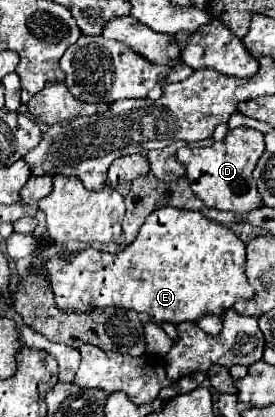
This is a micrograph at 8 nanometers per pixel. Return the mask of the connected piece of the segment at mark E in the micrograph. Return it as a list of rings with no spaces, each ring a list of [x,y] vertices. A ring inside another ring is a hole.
[[[160,207],[148,215],[140,227],[136,239],[120,253],[106,253],[94,247],[84,247],[80,251],[66,253],[64,247],[52,243],[50,239],[38,239],[34,257],[44,261],[44,279],[54,293],[54,305],[62,311],[92,311],[96,307],[124,307],[136,313],[146,313],[156,325],[182,321],[198,321],[204,315],[222,315],[238,299],[252,299],[254,287],[246,277],[244,243],[224,225],[206,219],[198,211],[186,211],[178,207]],[[50,251],[50,257],[42,253]]]

